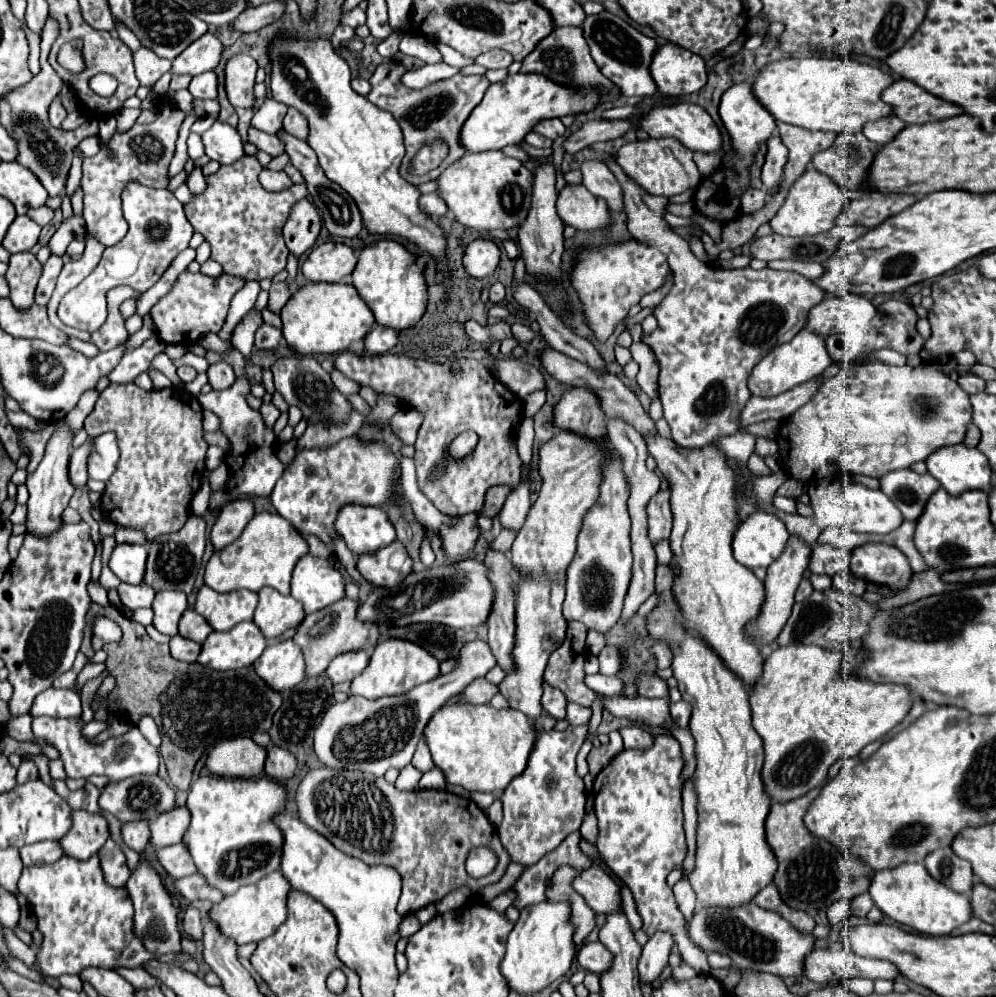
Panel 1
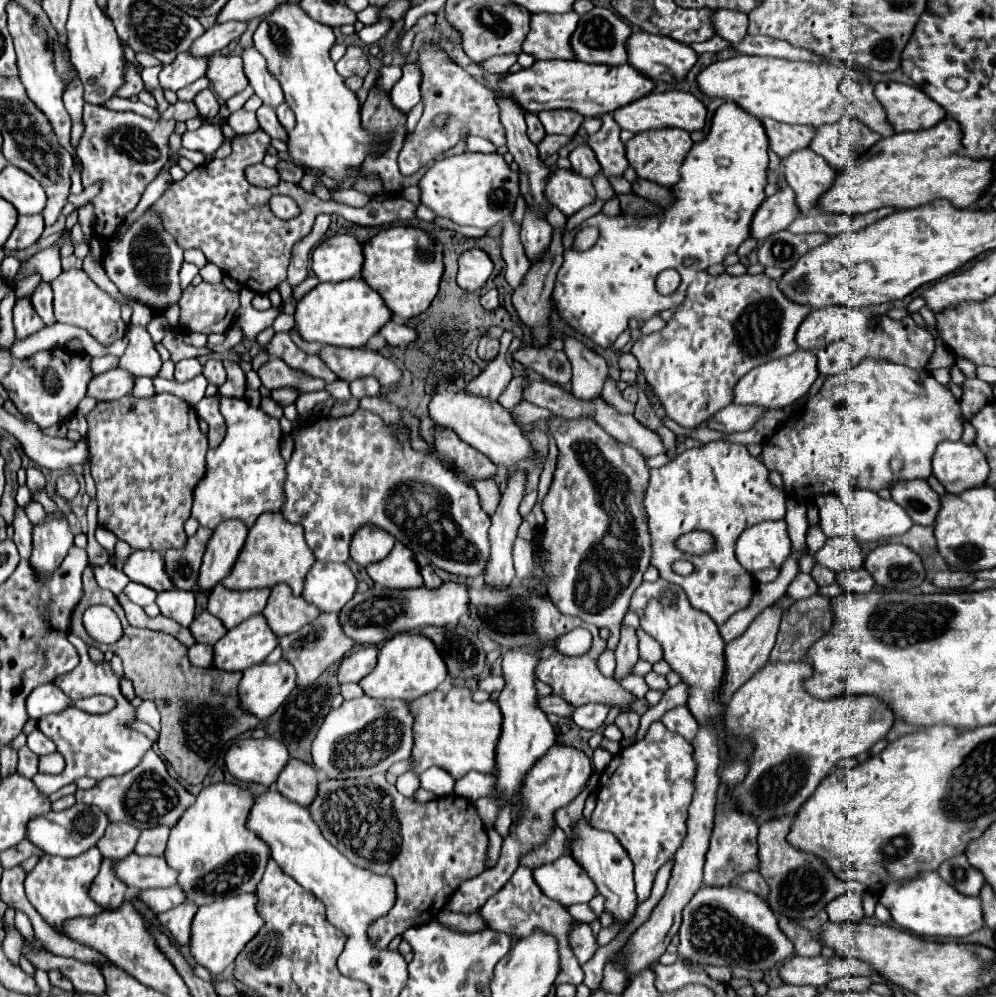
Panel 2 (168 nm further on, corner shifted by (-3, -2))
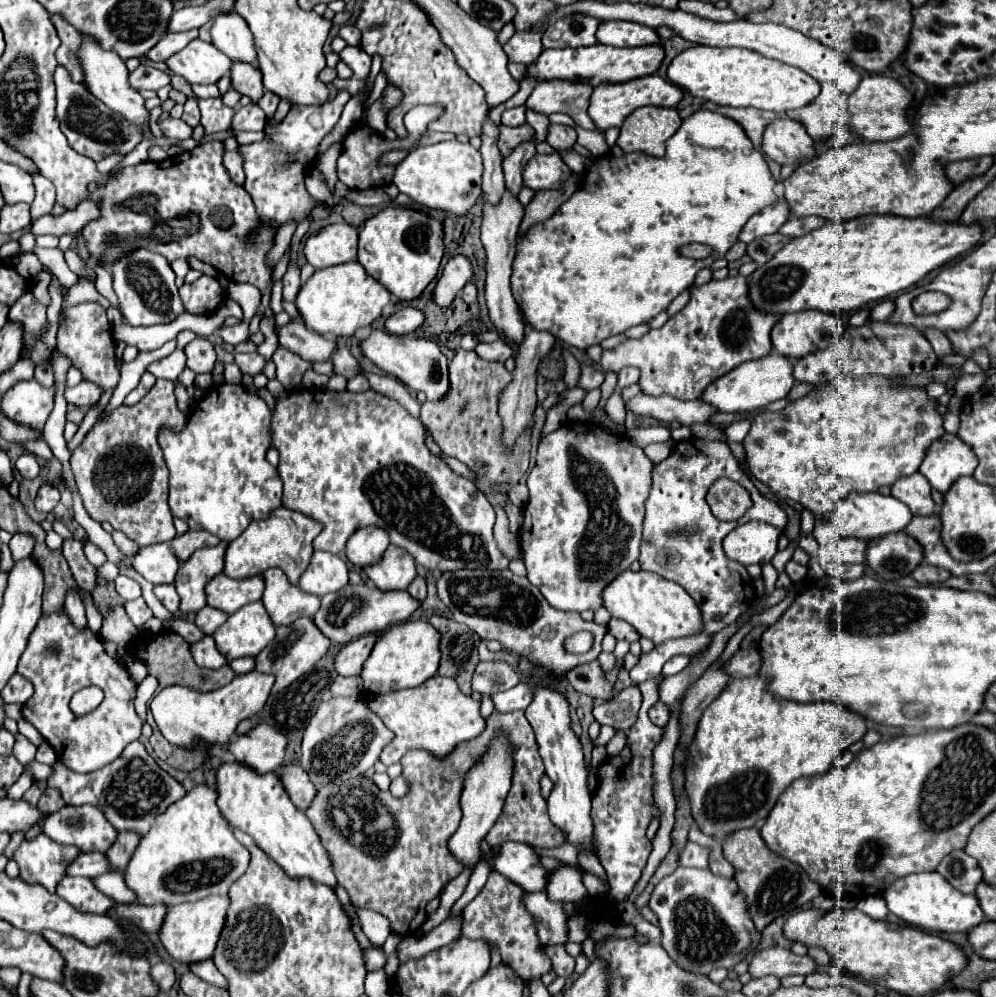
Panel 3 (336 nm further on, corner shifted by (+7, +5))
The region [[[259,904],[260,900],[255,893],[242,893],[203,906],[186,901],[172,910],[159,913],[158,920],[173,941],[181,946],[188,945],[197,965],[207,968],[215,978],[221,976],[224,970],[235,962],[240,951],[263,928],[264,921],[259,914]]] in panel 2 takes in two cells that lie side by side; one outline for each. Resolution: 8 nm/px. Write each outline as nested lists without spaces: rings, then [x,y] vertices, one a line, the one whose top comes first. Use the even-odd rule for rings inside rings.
[[[242,893],[200,906],[192,922],[191,941],[188,945],[197,965],[207,968],[214,978],[221,976],[235,962],[245,945],[263,928],[264,921],[259,914],[259,904],[260,900],[255,893]]]
[[[186,901],[172,910],[159,913],[159,923],[174,942],[187,946],[191,941],[192,922],[199,907],[193,902]]]

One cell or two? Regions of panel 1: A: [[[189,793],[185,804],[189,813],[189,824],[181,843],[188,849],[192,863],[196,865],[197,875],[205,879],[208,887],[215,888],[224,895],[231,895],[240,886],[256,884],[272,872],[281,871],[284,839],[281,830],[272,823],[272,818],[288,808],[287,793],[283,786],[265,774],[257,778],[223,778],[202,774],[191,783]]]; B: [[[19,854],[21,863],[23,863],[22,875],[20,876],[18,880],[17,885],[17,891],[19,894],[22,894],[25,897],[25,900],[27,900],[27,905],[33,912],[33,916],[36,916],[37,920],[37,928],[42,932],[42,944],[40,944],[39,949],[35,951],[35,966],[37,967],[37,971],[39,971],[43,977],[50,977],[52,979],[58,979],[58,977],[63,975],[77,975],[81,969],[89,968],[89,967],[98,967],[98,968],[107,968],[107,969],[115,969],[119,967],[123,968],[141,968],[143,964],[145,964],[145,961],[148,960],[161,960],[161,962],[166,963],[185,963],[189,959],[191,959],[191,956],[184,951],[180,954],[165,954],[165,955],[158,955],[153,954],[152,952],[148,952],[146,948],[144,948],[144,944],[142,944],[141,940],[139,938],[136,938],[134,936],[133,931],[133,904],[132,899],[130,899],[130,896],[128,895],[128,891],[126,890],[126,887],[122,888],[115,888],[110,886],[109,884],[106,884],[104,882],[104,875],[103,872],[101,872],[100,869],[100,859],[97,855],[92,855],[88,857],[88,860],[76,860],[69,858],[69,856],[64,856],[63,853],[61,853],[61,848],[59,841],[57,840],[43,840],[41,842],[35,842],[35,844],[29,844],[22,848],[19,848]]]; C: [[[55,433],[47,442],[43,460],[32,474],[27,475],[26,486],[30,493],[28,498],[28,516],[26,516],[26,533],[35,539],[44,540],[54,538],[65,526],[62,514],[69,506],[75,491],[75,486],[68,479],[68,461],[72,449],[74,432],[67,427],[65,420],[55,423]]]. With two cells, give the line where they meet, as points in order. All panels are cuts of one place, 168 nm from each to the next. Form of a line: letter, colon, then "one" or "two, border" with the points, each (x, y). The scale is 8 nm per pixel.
A: one
B: two, border (62, 854), (52, 863), (25, 867)
C: one

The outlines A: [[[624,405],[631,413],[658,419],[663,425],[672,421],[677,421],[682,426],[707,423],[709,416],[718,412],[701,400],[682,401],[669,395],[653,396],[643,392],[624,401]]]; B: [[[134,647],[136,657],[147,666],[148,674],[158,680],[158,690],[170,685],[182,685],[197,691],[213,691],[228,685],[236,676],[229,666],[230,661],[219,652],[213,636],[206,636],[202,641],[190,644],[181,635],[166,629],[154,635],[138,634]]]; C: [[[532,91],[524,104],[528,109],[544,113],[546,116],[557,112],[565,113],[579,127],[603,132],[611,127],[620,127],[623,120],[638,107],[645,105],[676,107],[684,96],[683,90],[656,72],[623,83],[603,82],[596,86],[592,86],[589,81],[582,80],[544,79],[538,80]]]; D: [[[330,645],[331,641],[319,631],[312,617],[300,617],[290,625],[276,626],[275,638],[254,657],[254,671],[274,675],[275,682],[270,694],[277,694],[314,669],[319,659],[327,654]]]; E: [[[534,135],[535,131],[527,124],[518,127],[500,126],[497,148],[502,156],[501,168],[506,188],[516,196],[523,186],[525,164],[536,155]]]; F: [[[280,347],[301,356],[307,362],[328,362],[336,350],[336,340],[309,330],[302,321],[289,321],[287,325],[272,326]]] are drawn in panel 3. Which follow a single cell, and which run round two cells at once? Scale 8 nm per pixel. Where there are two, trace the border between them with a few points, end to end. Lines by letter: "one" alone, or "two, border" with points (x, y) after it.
A: one
B: two, border (190, 644), (189, 649), (192, 659), (200, 666), (215, 669), (228, 664)
C: two, border (593, 86), (589, 97), (587, 114), (596, 129)
D: one
E: two, border (533, 136), (526, 141), (521, 141), (502, 158)
F: one

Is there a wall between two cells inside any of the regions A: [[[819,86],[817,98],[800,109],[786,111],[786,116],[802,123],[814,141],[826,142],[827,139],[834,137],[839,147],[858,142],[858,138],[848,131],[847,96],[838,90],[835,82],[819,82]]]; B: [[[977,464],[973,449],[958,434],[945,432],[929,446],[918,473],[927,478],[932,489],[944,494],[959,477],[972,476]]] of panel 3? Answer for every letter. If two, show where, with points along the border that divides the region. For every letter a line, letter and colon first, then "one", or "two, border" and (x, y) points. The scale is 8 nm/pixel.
A: one
B: one

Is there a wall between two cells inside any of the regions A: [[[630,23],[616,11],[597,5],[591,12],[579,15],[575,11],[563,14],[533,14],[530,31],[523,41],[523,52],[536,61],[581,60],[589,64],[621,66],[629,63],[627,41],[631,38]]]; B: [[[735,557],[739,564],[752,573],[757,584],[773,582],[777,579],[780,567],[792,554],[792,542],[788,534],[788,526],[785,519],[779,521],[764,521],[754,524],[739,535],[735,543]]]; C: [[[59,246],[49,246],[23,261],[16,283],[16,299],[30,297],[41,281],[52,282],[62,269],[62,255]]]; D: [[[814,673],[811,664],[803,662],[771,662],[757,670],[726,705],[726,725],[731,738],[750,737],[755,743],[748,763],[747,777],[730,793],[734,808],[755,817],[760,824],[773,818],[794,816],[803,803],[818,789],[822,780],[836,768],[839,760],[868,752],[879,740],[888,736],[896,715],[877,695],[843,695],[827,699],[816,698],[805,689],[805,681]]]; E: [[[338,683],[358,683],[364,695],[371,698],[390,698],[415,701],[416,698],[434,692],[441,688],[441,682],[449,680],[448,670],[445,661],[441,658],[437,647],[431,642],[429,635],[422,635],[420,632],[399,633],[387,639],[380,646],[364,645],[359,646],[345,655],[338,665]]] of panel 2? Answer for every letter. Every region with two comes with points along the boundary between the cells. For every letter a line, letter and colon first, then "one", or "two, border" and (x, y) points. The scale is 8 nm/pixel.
A: two, border (580, 15), (570, 37), (570, 46), (576, 58)
B: two, border (778, 569), (771, 566), (751, 572)
C: two, border (17, 280), (28, 276), (32, 272), (36, 272), (42, 280)
D: one
E: two, border (378, 646), (376, 664), (357, 682)

